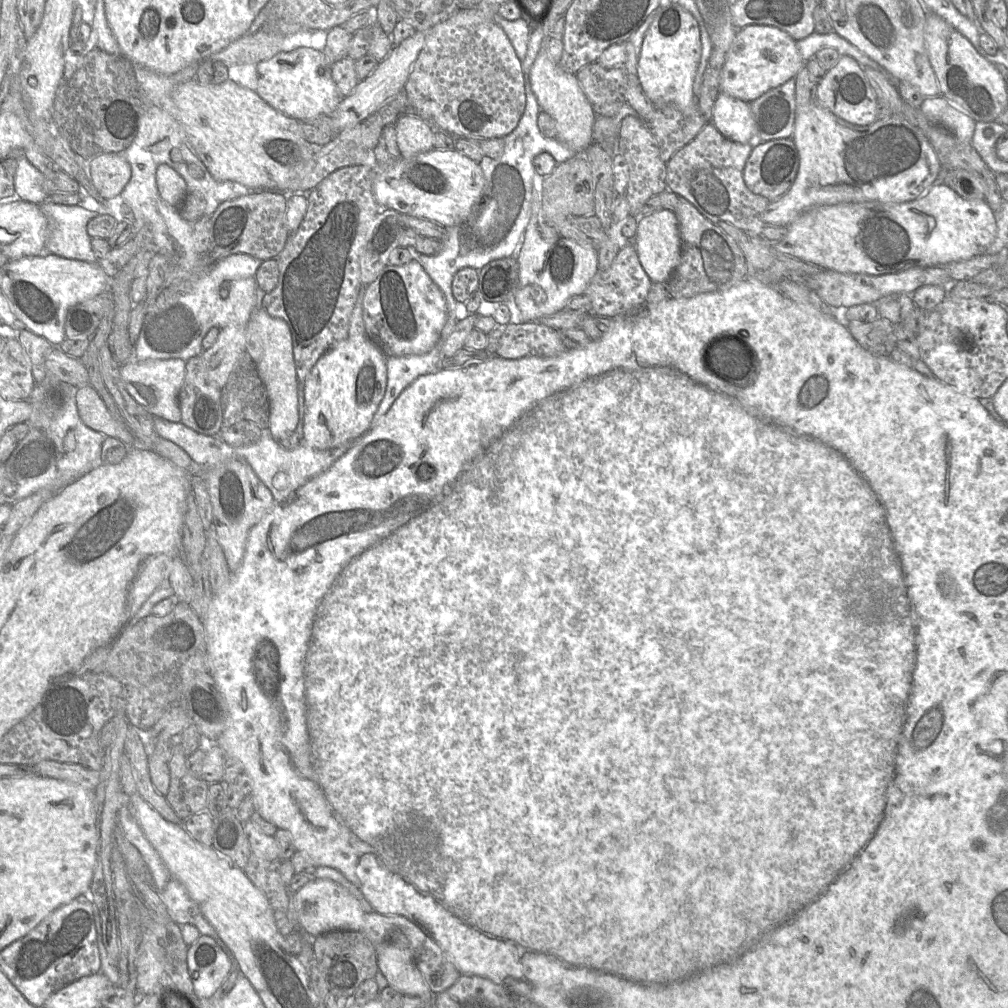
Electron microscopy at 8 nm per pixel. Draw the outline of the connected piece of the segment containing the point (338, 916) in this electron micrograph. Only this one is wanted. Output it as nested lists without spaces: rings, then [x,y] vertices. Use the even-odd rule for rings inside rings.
[[[311,878],[299,891],[292,893],[291,904],[300,926],[312,938],[330,931],[359,931],[365,912],[360,902],[340,884],[320,878]]]

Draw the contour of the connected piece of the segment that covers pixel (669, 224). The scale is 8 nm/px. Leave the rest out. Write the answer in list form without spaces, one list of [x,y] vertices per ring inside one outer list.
[[[660,209],[647,216],[639,217],[634,247],[639,261],[653,283],[665,283],[680,262],[681,239],[676,215],[669,209]]]

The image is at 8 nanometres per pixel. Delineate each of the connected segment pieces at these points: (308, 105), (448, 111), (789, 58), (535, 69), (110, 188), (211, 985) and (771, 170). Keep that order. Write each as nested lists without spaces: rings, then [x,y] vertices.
[[[299,47],[278,53],[258,63],[257,73],[256,93],[271,107],[296,120],[331,115],[343,98],[333,81],[331,65],[322,51],[313,48]]]
[[[471,8],[456,12],[447,20],[437,24],[426,32],[424,45],[414,62],[407,82],[404,87],[410,106],[419,117],[436,128],[436,131],[444,131],[454,138],[469,140],[487,140],[492,138],[504,138],[517,127],[526,106],[524,77],[521,61],[516,56],[515,50],[502,28],[485,15],[481,8]]]
[[[766,25],[737,28],[735,41],[721,69],[720,93],[750,103],[772,88],[795,78],[805,65],[796,41],[786,32]]]
[[[540,46],[538,56],[530,72],[530,83],[541,110],[555,121],[557,140],[576,154],[583,154],[593,143],[595,112],[583,93],[576,74],[563,70],[547,55],[546,47]]]
[[[101,153],[90,161],[90,177],[102,198],[118,197],[130,180],[131,166],[118,153]]]
[[[200,935],[188,946],[186,963],[194,993],[200,1000],[214,994],[233,965],[217,942],[206,935]]]
[[[779,138],[761,142],[754,148],[744,167],[744,182],[754,193],[770,202],[782,197],[794,183],[799,168],[799,155],[792,138]]]

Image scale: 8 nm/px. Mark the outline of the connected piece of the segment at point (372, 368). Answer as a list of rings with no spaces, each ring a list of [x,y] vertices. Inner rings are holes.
[[[367,336],[348,337],[336,344],[318,360],[305,382],[303,444],[328,450],[361,438],[371,429],[386,386],[386,356]]]

